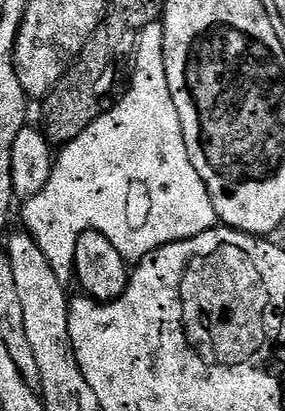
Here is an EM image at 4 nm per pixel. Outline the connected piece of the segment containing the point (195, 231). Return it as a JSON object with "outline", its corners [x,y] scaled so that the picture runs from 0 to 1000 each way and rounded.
{"outline":[[[491,119],[481,129],[474,122],[470,148],[474,139],[477,180],[463,187],[449,226],[432,231],[407,258],[396,253],[375,270],[354,273],[333,294],[316,297],[260,341],[193,375],[182,421],[161,445],[119,477],[81,491],[95,564],[151,611],[182,667],[218,689],[235,686],[235,674],[242,681],[256,672],[253,608],[284,567],[358,572],[418,623],[425,616],[435,625],[488,630],[572,596],[688,577],[751,547],[744,487],[691,421],[656,423],[660,460],[646,450],[618,460],[618,421],[642,411],[670,414],[674,399],[639,338],[625,275],[611,270],[600,246],[568,241],[582,209],[565,175],[565,122]]]}

